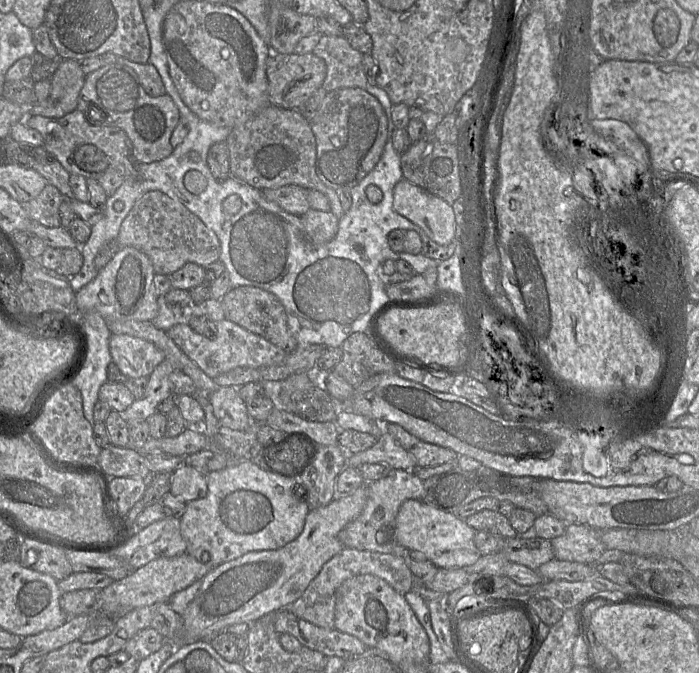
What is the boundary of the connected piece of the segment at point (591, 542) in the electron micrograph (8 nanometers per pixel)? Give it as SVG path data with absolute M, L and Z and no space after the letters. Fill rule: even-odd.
M567 524L565 532L550 542L554 558L570 562L595 563L606 550L599 532L584 524Z

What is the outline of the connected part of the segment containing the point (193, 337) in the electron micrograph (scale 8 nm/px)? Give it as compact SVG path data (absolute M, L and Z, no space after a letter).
M226 318L216 322L214 339L196 333L187 322L172 326L166 334L207 376L214 378L238 367L258 368L281 363L288 355L260 335L254 334Z

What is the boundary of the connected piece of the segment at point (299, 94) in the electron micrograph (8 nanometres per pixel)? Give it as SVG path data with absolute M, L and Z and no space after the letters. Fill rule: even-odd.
M271 53L266 61L268 95L270 105L283 109L298 109L320 87L326 77L327 68L323 59L313 53L275 54Z

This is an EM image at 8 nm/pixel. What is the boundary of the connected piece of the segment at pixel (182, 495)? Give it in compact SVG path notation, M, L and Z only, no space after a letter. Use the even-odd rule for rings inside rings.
M181 464L172 472L170 492L185 502L204 498L207 495L208 484L206 474L196 468Z

